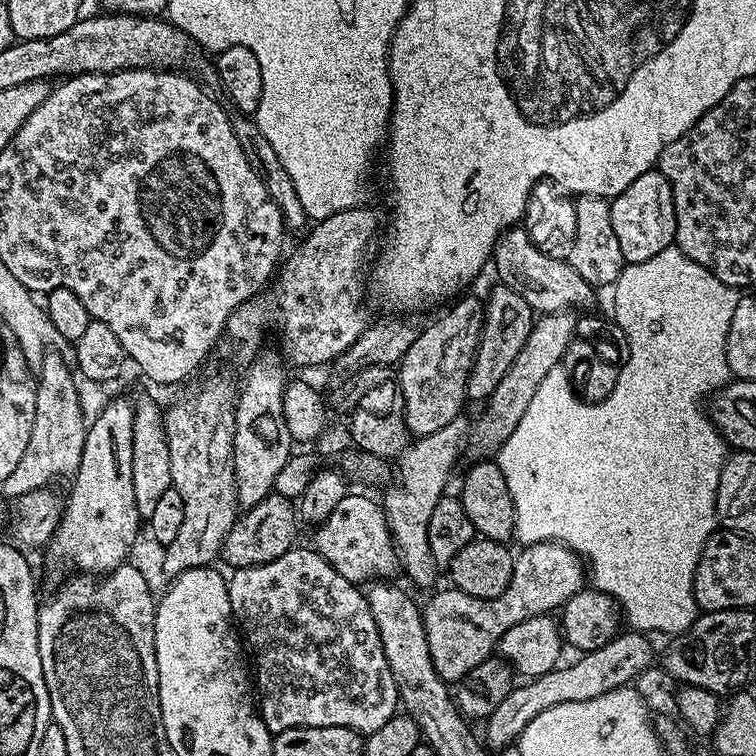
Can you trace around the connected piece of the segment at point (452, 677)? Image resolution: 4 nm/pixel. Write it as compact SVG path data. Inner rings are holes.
M524 547L513 559L510 586L498 598L483 600L467 596L451 586L445 588L445 592L438 593L428 605L423 605L422 615L430 658L436 673L446 682L461 680L474 670L474 666L491 657L497 651L502 634L506 634L510 626L518 626L518 622L531 616L542 616L540 608L544 608L544 604L560 608L556 600L532 600L532 552L527 552ZM528 604L532 604L532 608L528 608ZM536 604L540 604L540 608L536 608Z

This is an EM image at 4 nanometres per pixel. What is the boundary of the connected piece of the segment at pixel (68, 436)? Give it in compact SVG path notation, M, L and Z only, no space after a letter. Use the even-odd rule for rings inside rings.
M56 350L44 353L44 359L38 369L34 426L30 430L30 443L26 445L26 454L22 454L22 462L14 466L10 478L6 478L2 485L2 492L8 495L4 495L5 497L15 498L24 492L44 488L48 484L47 480L52 480L55 476L67 477L74 474L80 465L86 431L84 408L80 405L80 392L76 389L77 377L70 364L68 369L67 362L59 354Z

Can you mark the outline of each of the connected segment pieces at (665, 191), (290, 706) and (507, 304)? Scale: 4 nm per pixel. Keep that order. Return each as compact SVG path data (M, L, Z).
M653 170L634 178L622 194L618 194L612 201L612 225L614 235L618 238L618 246L622 246L622 258L625 264L634 262L646 262L646 258L654 258L658 250L669 247L673 243L676 234L676 207L672 197L672 187L667 178L659 170Z
M299 546L289 548L286 554L282 554L282 558L274 558L274 562L253 564L250 568L238 568L231 575L228 580L230 606L235 623L242 633L243 643L250 653L251 663L254 665L254 688L258 693L258 714L266 722L269 732L275 734L291 728L342 726L352 728L361 734L367 734L378 730L378 726L386 726L388 719L397 715L398 697L394 674L390 674L390 666L386 662L386 654L382 650L382 638L376 629L374 614L370 614L367 595L357 585L342 578L342 574L335 572L311 547L299 548Z
M497 283L496 289L486 298L486 307L483 309L483 321L480 329L479 344L476 348L476 356L473 358L472 368L469 370L467 399L487 401L494 394L494 386L502 382L506 370L510 370L514 358L518 358L518 350L526 338L530 338L530 330L534 323L534 313L531 306L524 301L514 290L510 290L505 284Z

